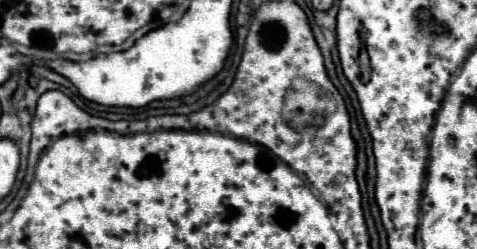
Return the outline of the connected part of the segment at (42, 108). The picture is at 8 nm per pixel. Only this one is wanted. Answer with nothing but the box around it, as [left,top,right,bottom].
[28,90,106,162]

